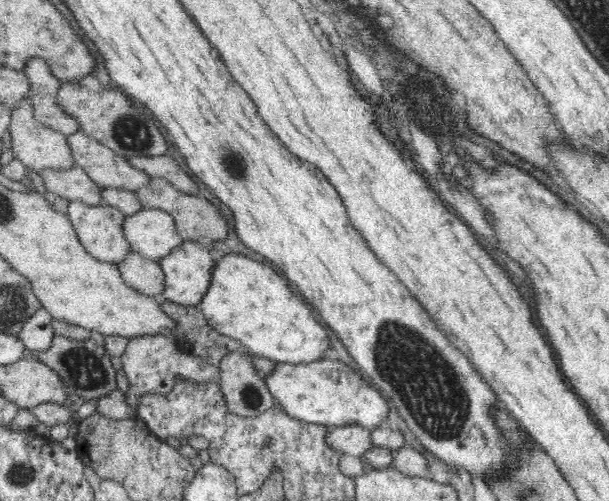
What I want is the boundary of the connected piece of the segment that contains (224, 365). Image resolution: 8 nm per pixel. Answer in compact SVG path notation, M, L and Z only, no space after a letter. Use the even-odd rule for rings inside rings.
M243 350L228 353L220 359L218 368L218 385L219 398L225 404L230 412L242 417L256 417L262 415L271 408L277 407L273 396L265 388L264 379L256 374L253 368L252 360Z

